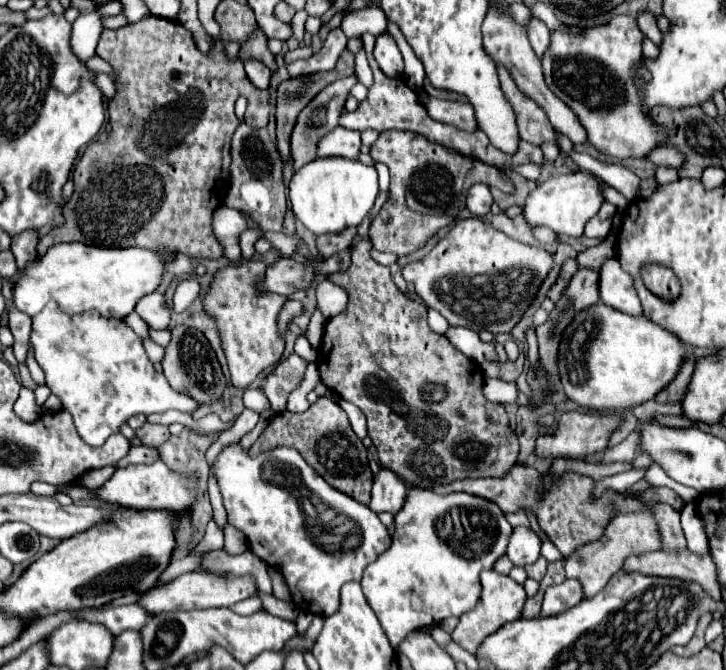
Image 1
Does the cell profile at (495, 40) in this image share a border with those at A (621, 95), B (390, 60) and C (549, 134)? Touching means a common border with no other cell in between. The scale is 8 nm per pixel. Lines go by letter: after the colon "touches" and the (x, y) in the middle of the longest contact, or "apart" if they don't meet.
A: touches (563, 101)
B: apart
C: touches (528, 96)

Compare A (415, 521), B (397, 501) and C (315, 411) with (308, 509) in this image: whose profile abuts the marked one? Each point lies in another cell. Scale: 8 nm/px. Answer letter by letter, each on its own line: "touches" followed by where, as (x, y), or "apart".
A: touches (376, 558)
B: touches (371, 509)
C: touches (313, 468)

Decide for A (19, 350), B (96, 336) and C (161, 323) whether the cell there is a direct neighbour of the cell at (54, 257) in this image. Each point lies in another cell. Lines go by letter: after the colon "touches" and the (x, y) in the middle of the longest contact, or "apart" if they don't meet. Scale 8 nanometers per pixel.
A: touches (22, 311)
B: touches (77, 313)
C: touches (141, 297)

